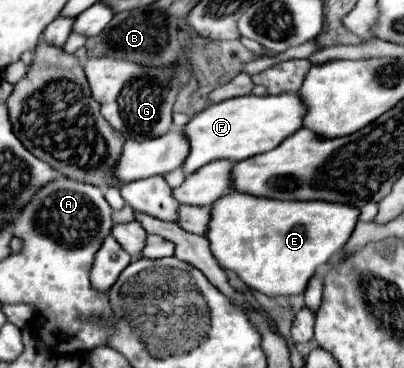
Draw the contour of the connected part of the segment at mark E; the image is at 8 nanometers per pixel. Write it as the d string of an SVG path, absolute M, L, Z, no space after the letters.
M231 191L211 205L207 241L219 267L233 271L251 291L269 297L299 295L307 281L351 237L359 209L323 201L275 201Z

